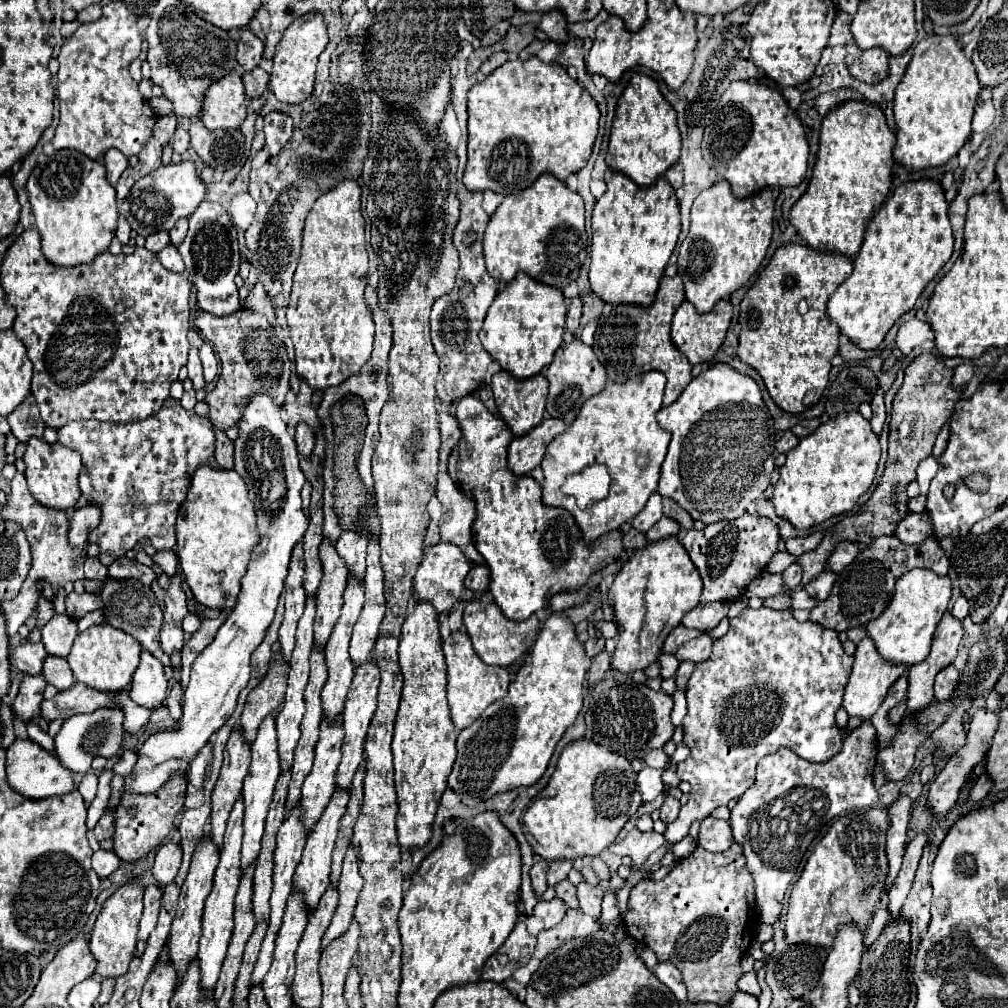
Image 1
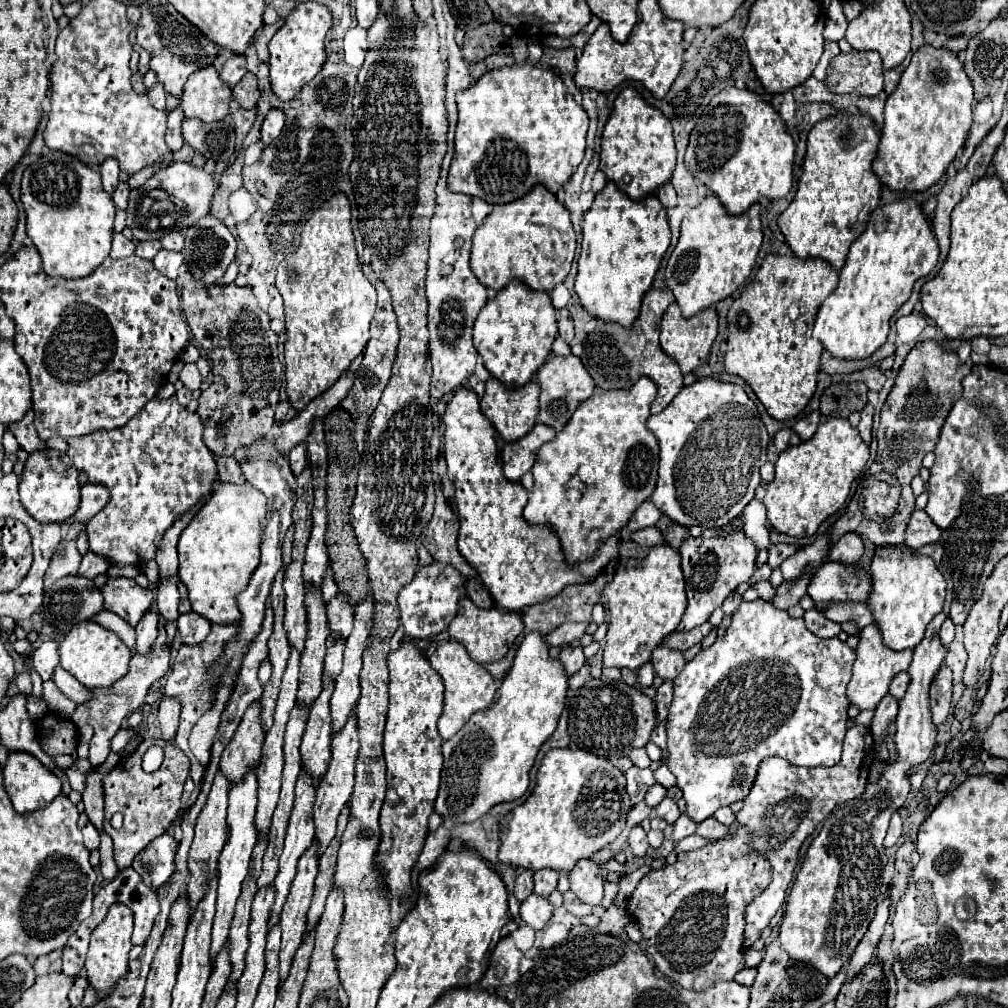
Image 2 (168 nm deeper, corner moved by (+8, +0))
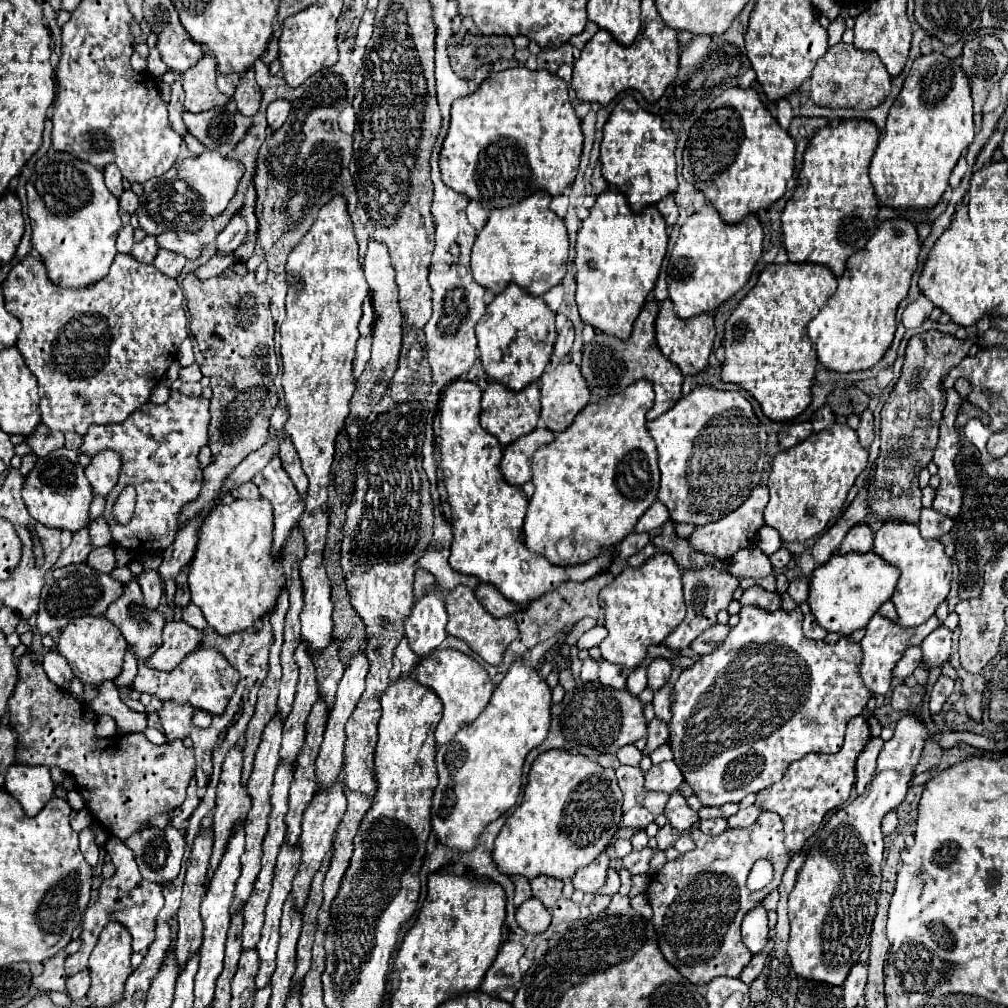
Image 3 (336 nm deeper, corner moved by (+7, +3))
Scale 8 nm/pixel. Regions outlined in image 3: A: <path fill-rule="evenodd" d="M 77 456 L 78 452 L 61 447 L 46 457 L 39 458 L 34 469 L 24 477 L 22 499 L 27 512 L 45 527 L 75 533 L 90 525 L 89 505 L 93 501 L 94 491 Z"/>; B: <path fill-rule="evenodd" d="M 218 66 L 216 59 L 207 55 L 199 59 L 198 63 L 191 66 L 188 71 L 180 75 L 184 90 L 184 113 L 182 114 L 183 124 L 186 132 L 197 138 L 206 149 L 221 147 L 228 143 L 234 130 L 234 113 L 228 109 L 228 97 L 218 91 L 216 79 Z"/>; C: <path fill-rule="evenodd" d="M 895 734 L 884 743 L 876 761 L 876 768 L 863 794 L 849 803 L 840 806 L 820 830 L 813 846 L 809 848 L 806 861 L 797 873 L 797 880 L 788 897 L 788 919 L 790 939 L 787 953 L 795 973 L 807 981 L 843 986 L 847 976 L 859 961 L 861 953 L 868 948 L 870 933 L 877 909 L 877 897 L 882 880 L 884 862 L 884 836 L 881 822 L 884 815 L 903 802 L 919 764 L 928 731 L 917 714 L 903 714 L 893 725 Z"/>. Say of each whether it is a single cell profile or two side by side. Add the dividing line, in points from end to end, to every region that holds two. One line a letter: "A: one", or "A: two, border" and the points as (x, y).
A: one
B: two, border (227, 104), (215, 105), (201, 112), (184, 110)
C: one

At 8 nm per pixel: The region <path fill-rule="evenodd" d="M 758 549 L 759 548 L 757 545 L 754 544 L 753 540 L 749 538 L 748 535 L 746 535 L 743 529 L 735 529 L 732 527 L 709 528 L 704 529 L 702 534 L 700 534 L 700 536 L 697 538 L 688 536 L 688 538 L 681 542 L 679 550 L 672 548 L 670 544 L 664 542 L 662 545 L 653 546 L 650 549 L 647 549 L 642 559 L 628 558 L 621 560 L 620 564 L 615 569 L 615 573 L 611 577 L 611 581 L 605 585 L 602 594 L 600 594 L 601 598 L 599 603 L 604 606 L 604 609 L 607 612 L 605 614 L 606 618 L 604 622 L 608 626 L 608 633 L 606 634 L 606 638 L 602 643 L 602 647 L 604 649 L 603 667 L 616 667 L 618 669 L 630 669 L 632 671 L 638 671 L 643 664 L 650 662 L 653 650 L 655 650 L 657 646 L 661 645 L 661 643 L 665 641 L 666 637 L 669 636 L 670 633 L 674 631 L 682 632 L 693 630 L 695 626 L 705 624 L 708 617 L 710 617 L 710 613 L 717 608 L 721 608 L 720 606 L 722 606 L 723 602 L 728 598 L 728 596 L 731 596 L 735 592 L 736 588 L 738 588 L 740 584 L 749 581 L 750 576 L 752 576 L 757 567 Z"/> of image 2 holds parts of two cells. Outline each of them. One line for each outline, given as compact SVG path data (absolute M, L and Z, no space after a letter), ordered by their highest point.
M732 527L704 529L697 538L688 536L679 546L679 557L686 584L687 608L677 631L693 630L705 624L715 609L743 582L748 582L757 567L758 547L743 529Z
M664 542L662 545L647 549L642 559L621 560L615 570L611 581L603 588L599 601L607 612L604 622L608 626L608 633L602 643L604 649L603 667L638 671L643 664L650 662L653 650L661 645L670 633L677 631L681 618L686 612L686 580L684 580L679 550Z

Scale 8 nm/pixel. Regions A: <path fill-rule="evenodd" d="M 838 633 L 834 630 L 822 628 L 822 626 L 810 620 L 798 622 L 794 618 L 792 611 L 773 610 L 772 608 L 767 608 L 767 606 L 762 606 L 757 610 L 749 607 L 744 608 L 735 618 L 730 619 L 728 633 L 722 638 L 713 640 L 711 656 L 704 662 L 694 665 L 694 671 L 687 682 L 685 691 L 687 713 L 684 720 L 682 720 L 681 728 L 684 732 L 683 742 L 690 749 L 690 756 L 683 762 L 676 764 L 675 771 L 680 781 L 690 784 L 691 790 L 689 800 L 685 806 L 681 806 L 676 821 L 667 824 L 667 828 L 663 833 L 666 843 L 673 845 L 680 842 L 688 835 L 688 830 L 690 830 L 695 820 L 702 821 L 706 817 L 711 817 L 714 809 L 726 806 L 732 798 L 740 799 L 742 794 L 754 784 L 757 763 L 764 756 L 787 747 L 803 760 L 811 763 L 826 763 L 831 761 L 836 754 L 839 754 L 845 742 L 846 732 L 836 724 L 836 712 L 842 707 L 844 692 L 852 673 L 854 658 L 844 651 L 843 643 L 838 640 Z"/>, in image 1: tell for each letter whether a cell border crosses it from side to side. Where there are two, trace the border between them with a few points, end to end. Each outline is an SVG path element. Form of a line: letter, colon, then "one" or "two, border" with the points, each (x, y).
A: one

